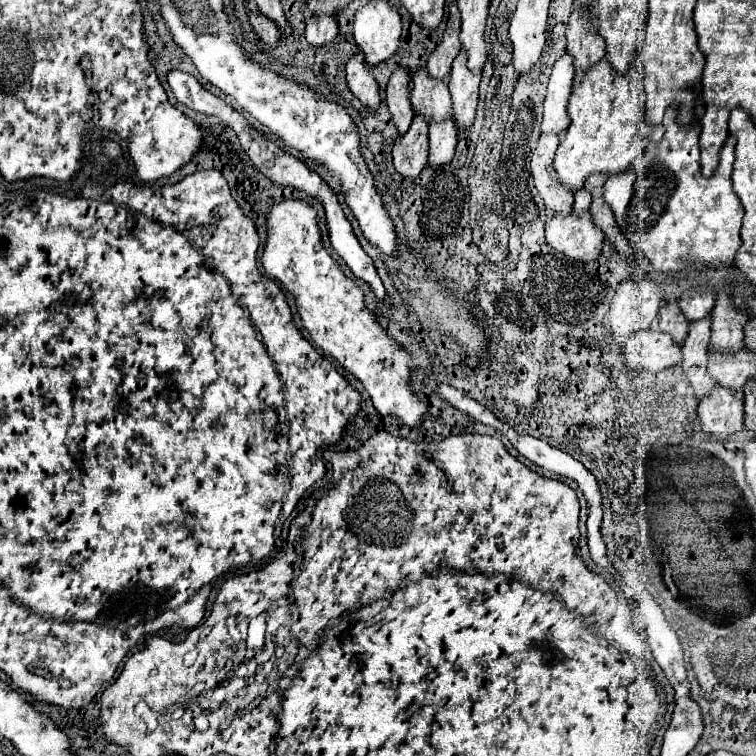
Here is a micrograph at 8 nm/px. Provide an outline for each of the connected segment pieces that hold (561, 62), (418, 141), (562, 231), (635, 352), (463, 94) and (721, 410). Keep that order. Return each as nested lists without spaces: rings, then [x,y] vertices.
[[[562,54],[552,68],[548,92],[544,100],[544,120],[542,120],[542,132],[556,132],[564,136],[568,128],[568,96],[574,82],[574,62],[570,54]]]
[[[422,114],[414,116],[406,134],[398,136],[392,148],[394,168],[402,176],[416,178],[428,162],[428,122]]]
[[[572,212],[564,218],[554,214],[546,222],[546,242],[574,260],[596,260],[602,240],[604,234],[600,234],[600,228],[592,222],[590,212],[584,212],[582,216]]]
[[[640,330],[632,334],[630,340],[626,342],[624,358],[630,370],[636,368],[662,372],[664,368],[680,362],[680,350],[682,344],[676,346],[670,334],[664,334],[660,330]]]
[[[464,48],[452,62],[450,70],[450,94],[452,94],[452,112],[456,116],[456,124],[460,130],[470,128],[476,114],[476,102],[478,102],[478,86],[480,86],[482,70],[472,74],[466,66]]]
[[[714,386],[700,402],[698,416],[702,420],[702,430],[714,436],[728,436],[744,428],[744,400],[736,390],[724,390],[724,386]]]

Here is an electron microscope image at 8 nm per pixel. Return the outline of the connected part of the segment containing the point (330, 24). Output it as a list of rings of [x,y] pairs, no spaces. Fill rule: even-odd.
[[[308,16],[306,20],[306,40],[312,46],[330,44],[338,34],[336,16]]]

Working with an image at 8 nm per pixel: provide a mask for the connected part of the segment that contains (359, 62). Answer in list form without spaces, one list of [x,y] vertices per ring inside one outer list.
[[[356,52],[346,64],[346,80],[348,80],[348,86],[350,86],[352,94],[356,94],[356,98],[360,98],[362,104],[366,104],[370,108],[380,106],[378,82],[372,76],[372,72],[366,66],[364,56],[360,52]]]

